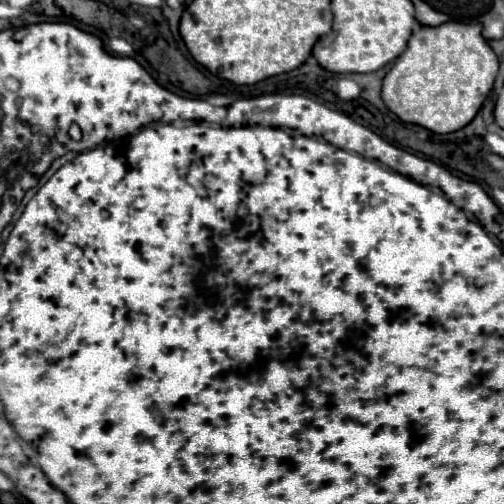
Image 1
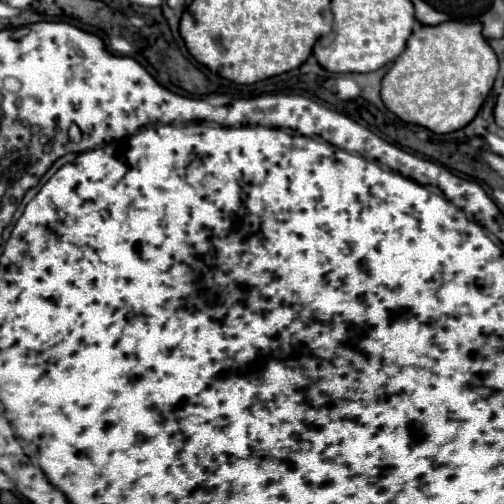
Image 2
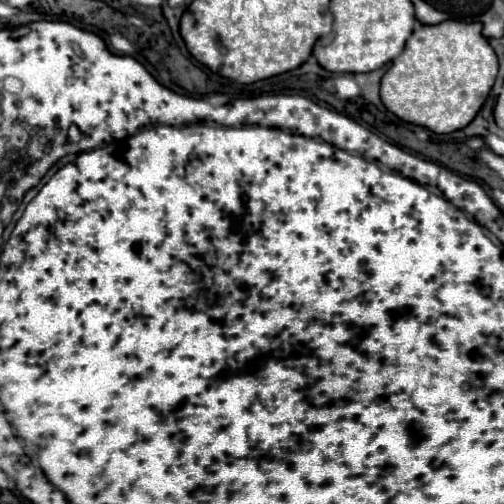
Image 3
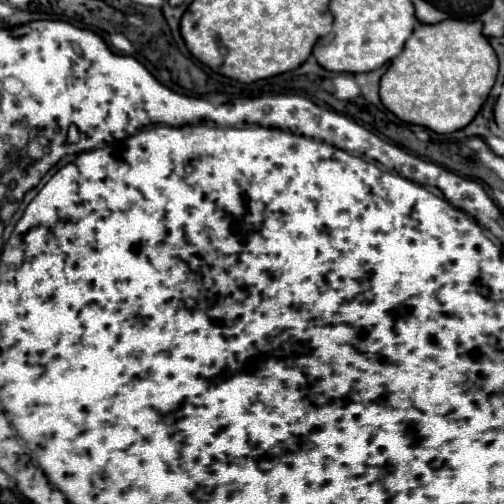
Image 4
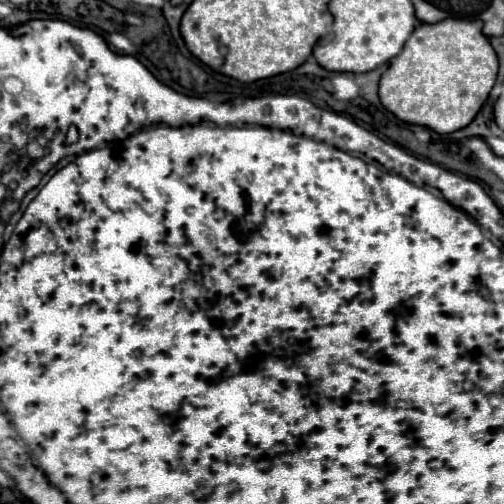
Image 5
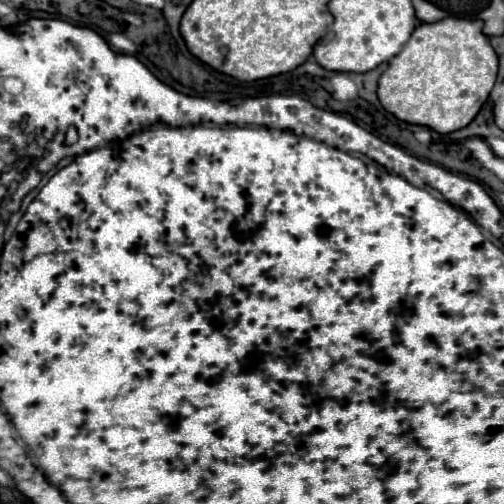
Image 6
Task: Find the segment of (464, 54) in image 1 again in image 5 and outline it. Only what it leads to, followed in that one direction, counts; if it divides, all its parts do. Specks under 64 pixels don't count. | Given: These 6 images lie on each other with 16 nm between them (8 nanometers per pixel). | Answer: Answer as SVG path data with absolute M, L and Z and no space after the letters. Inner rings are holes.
M440 20L436 24L420 24L402 52L394 56L380 78L378 96L382 106L392 112L396 118L408 124L426 126L438 134L450 134L468 126L482 104L488 100L488 94L496 82L498 74L498 56L490 46L488 38L482 34L480 20Z

